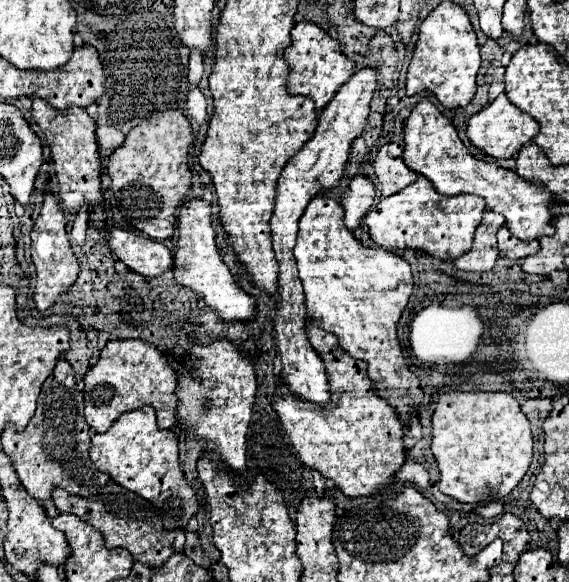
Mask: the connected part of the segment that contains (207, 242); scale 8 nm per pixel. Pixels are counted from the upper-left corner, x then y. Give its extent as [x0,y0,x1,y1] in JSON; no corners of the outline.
[172,198,256,320]

